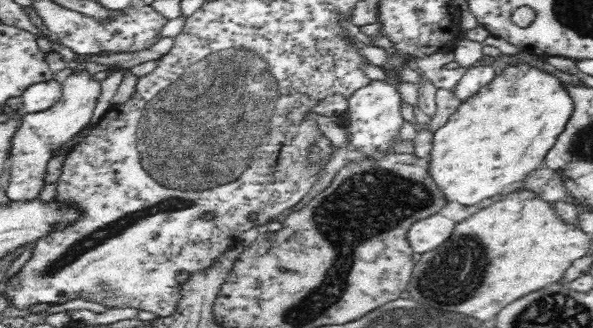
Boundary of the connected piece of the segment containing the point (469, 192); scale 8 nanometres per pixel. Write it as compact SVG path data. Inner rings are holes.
M511 63L507 65L495 79L491 80L489 85L483 85L475 95L468 97L457 108L457 111L449 116L447 123L443 127L438 127L439 129L433 133L433 147L431 147L431 151L429 151L429 156L427 157L428 172L433 183L445 198L445 201L473 208L477 207L485 199L501 197L510 187L522 182L527 175L531 174L544 161L547 152L555 145L557 137L565 129L565 124L572 114L573 105L571 103L571 98L566 94L562 88L561 81L555 75L527 63Z

